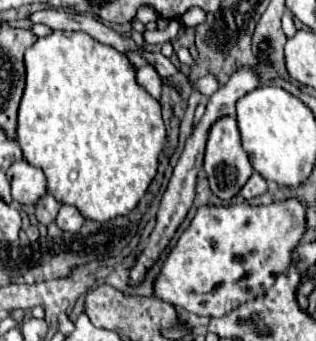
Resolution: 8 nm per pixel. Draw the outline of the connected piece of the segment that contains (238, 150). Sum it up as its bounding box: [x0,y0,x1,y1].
[204,116,252,200]

